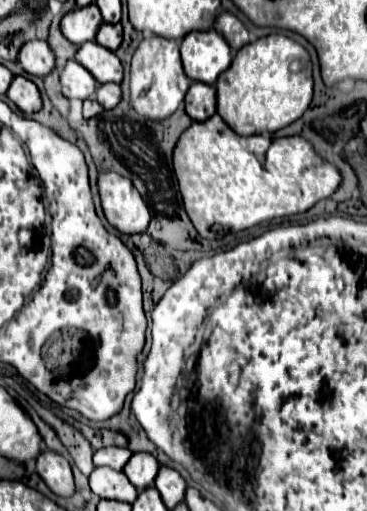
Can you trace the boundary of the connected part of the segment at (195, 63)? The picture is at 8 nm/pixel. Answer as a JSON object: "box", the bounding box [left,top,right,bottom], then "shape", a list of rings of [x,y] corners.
{"box":[181,29,233,85],"shape":[[[209,29],[185,35],[181,43],[181,61],[191,81],[215,85],[219,75],[227,71],[233,55],[231,47],[221,39],[221,33]]]}

